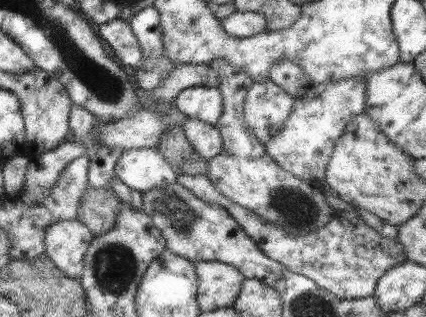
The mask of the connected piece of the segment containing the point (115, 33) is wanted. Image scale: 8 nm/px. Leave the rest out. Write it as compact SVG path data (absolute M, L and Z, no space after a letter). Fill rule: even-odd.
M110 20L105 24L100 24L99 34L111 46L111 50L115 52L121 65L137 67L145 58L131 25L124 20Z

